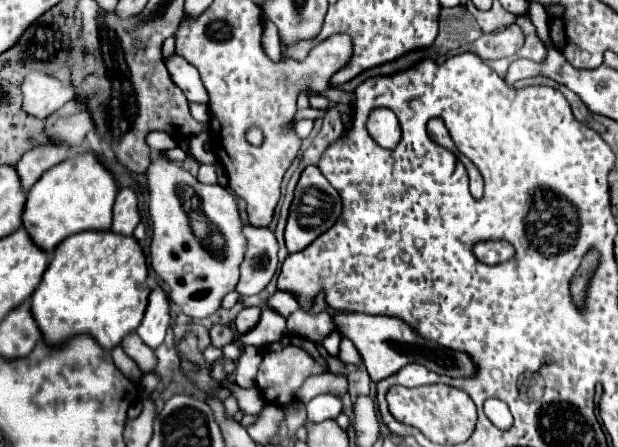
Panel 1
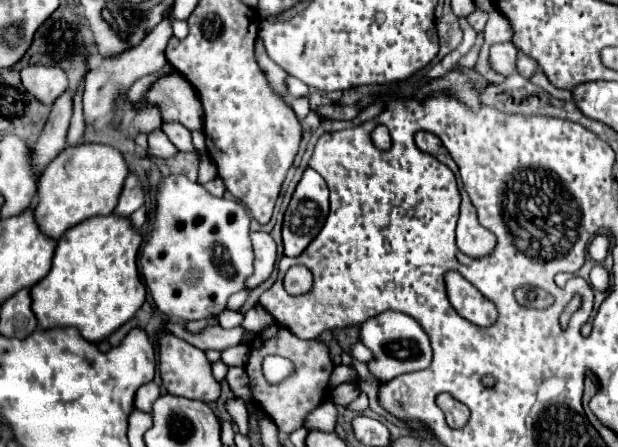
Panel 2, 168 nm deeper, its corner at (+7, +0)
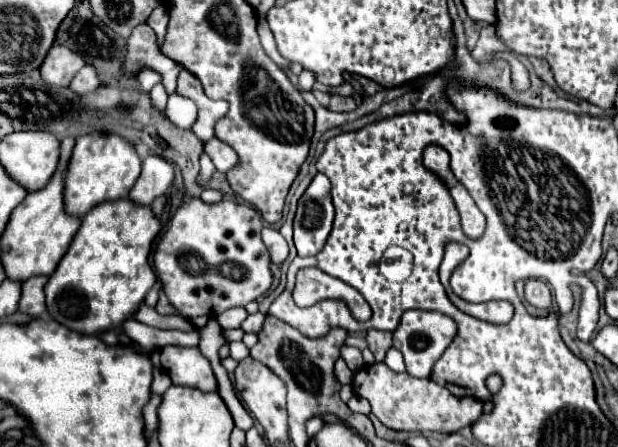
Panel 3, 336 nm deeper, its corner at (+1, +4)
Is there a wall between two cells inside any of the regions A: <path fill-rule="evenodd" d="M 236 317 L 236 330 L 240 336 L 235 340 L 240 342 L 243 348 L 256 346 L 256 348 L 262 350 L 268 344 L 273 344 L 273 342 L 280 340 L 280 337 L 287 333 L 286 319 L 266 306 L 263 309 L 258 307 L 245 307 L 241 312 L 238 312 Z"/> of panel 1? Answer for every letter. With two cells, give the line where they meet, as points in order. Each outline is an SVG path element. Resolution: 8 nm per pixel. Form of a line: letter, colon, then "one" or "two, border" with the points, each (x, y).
A: two, border (262, 309), (256, 324), (240, 335)

